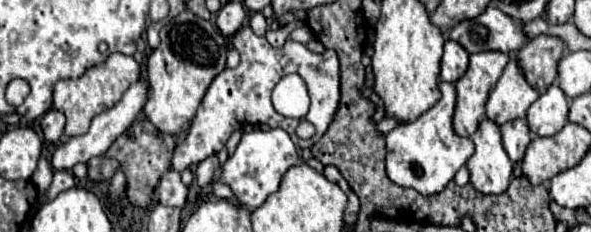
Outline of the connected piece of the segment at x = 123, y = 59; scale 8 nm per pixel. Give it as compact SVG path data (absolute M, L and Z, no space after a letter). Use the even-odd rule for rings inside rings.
M110 54L108 60L88 68L80 78L70 78L70 80L60 80L54 88L54 106L56 110L64 112L66 116L66 136L78 136L88 132L88 126L94 116L100 112L112 108L114 104L120 102L122 94L140 78L140 66L132 56L126 54Z

